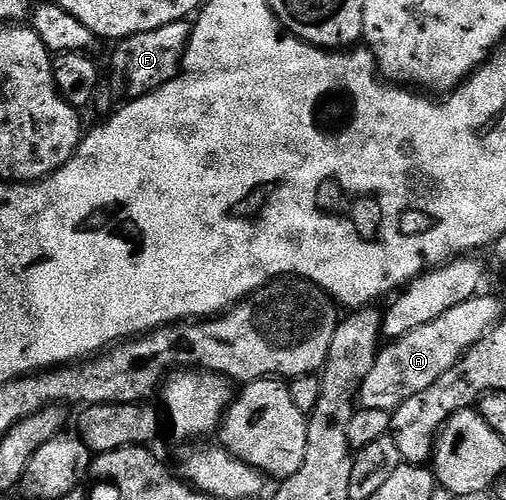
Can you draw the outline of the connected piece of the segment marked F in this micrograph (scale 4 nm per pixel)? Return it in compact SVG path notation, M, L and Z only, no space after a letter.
M179 19L170 25L162 25L162 29L119 40L112 51L112 79L120 83L120 91L125 95L123 98L128 101L140 99L175 77L180 71L191 35L192 23Z

